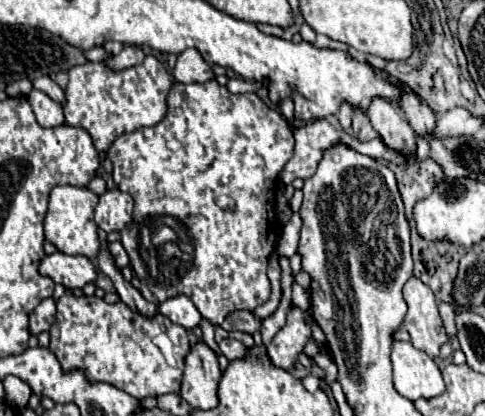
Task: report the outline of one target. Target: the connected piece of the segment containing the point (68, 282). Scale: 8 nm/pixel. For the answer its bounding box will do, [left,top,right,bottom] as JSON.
[38,252,96,290]

